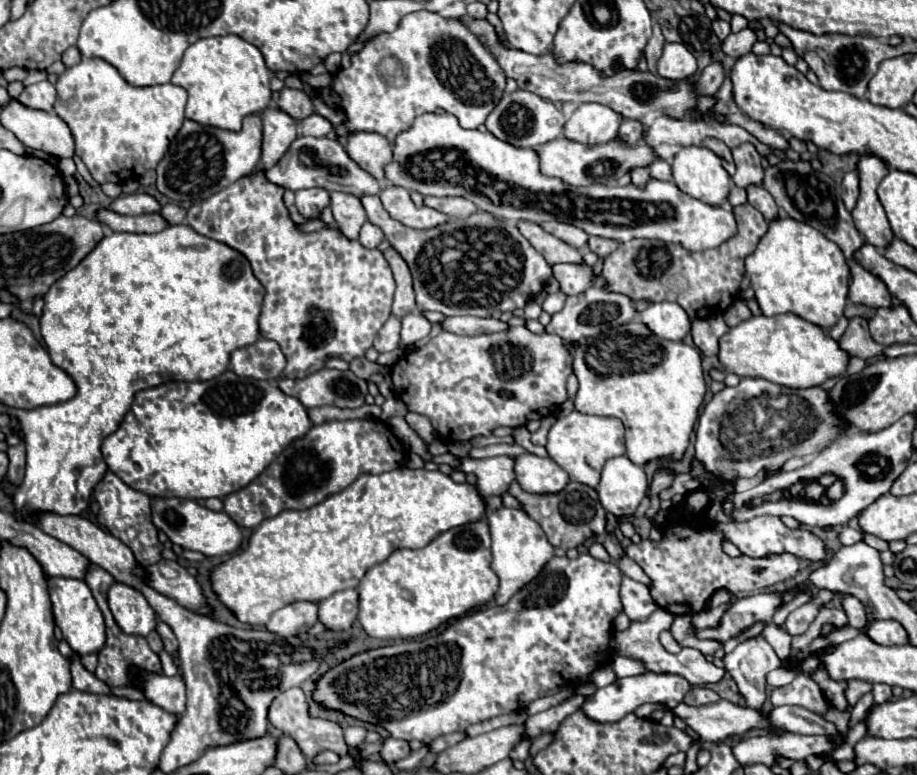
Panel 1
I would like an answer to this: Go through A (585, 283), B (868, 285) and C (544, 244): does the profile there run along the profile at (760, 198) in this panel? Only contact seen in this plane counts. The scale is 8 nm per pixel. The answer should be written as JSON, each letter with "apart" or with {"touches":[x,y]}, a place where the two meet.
{"A":"apart","B":"apart","C":"apart"}

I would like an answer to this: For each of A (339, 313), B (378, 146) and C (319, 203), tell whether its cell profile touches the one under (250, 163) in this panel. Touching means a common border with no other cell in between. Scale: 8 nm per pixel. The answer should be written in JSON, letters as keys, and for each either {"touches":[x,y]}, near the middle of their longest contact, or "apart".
{"A":{"touches":[223,188]},"B":"apart","C":"apart"}

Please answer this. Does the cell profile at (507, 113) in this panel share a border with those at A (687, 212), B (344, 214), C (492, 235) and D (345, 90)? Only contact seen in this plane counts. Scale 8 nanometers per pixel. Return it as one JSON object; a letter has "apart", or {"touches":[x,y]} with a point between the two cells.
{"A":{"touches":[505,141]},"B":"apart","C":"apart","D":{"touches":[493,109]}}

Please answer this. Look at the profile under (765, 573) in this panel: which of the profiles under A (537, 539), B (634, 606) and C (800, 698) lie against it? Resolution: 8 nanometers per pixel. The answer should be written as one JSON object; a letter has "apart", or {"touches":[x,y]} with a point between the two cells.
{"A":"apart","B":{"touches":[653,598]},"C":"apart"}

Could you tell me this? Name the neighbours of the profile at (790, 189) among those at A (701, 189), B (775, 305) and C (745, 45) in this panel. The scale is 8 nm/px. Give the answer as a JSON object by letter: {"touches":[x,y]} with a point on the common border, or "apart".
{"A":"apart","B":{"touches":[821,234]},"C":"apart"}

